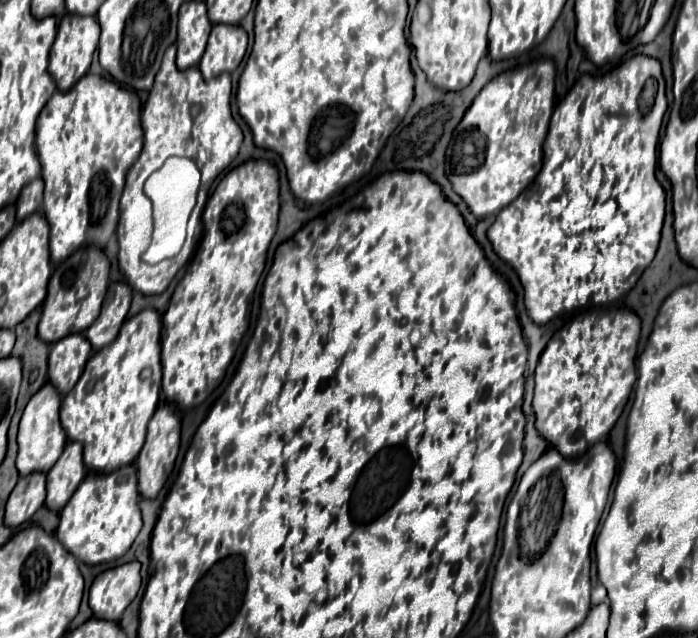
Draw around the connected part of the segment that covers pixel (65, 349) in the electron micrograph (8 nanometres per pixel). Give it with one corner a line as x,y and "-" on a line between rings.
82,332
68,334
52,344
48,360
48,380
60,394
68,394
68,390
72,390
90,354
92,346

